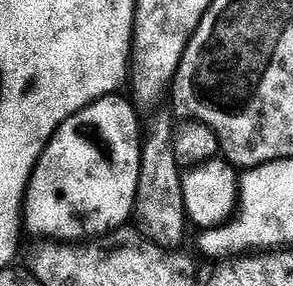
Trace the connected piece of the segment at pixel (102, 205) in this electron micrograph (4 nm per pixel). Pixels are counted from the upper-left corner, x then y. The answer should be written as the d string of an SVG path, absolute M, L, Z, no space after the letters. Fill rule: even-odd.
M120 98L120 107L98 107L90 104L86 113L80 112L76 133L60 135L57 131L52 140L44 148L36 168L32 171L32 179L28 182L28 190L22 199L22 223L36 235L45 235L48 241L80 241L84 235L84 226L92 222L96 231L104 231L107 227L120 227L131 220L136 206L136 190L140 180L140 153L142 150L142 131L136 108L127 98Z

